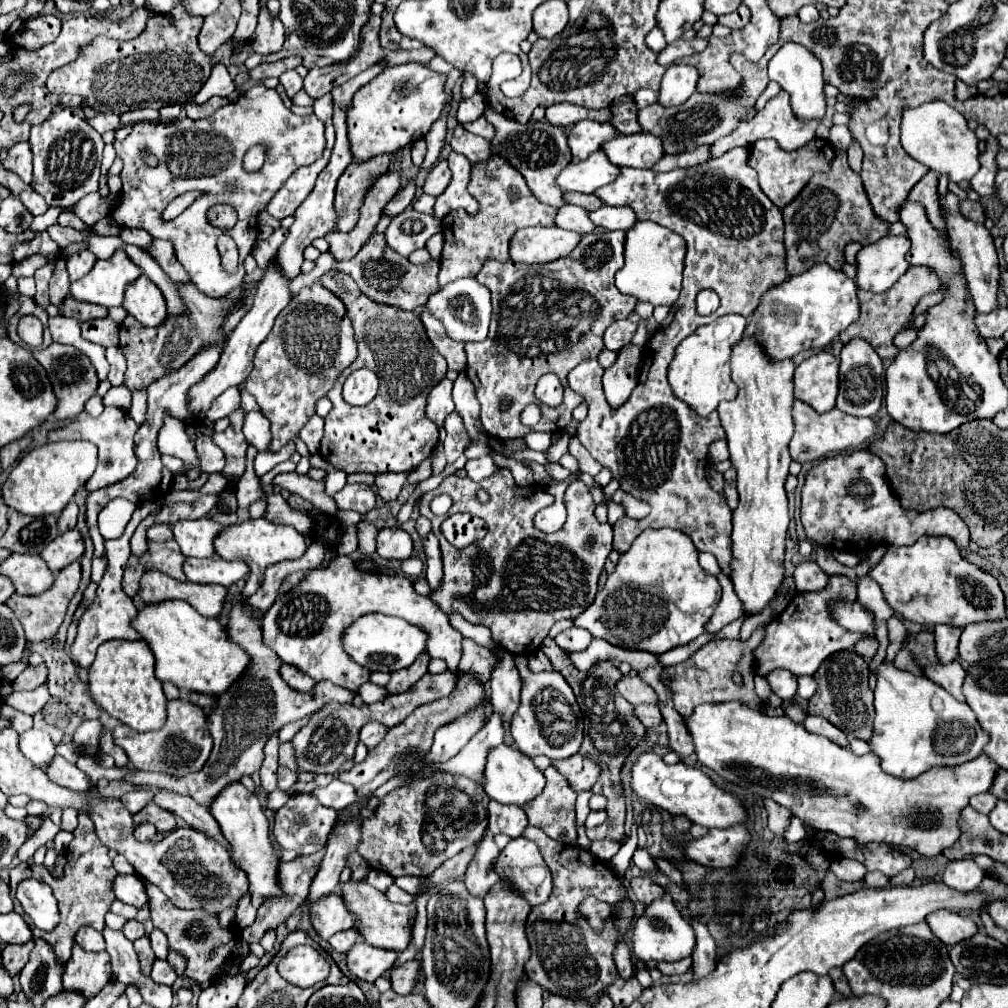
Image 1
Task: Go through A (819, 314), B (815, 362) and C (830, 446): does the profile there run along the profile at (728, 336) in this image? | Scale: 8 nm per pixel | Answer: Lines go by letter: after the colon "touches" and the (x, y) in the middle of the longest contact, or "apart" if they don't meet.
A: touches (746, 327)
B: apart
C: apart

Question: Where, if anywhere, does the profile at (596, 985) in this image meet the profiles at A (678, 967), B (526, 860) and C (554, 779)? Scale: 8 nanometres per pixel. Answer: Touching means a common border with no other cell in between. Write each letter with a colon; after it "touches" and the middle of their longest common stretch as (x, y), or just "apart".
A: apart
B: touches (546, 866)
C: touches (548, 835)

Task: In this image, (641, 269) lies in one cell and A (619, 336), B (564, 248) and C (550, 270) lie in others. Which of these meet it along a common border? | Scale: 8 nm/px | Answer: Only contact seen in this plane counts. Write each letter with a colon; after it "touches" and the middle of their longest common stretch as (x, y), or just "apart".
A: apart
B: apart
C: touches (619, 270)

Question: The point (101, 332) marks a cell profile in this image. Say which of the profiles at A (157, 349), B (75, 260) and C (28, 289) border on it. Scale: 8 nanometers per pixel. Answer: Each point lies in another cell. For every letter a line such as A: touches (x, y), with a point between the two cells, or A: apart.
A: touches (118, 335)
B: apart
C: apart

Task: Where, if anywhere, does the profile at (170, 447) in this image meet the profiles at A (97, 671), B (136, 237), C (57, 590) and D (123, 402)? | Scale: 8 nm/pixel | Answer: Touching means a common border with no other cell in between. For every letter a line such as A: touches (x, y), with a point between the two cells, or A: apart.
A: apart
B: apart
C: apart
D: apart

